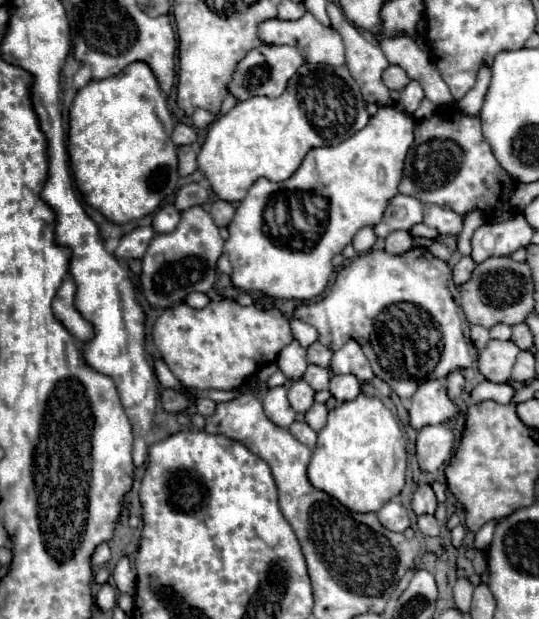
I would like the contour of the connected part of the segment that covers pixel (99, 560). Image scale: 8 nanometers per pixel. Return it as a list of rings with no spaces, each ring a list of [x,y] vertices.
[[[100,544],[92,556],[92,564],[94,566],[102,566],[110,560],[110,546],[108,544]]]

